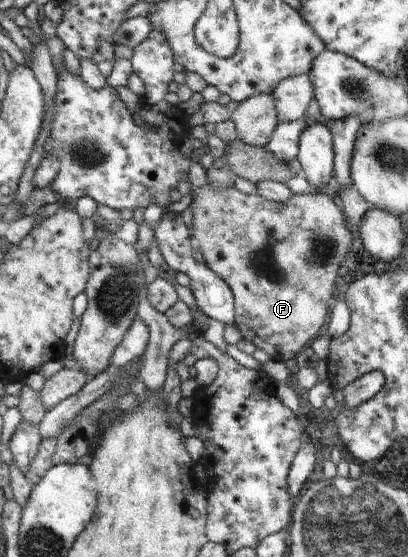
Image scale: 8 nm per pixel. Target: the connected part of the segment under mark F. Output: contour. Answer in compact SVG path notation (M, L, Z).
M205 184L203 188L195 187L195 190L189 194L191 196L191 214L193 214L193 234L191 239L194 241L194 246L203 255L203 264L206 265L212 272L215 272L219 278L225 280L225 284L229 286L234 297L234 312L235 312L235 328L239 330L243 338L255 342L257 349L265 351L271 359L275 361L285 362L293 357L296 357L300 351L304 351L311 343L324 332L325 325L330 314L331 302L334 299L334 290L336 288L336 278L341 266L341 261L347 253L359 246L350 234L347 228L348 222L334 202L334 196L331 191L317 191L311 194L294 194L281 204L269 202L258 195L247 195L239 192L237 188L225 188L225 190L215 190L211 184Z

